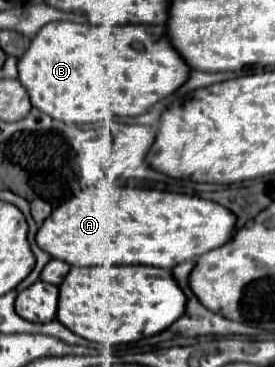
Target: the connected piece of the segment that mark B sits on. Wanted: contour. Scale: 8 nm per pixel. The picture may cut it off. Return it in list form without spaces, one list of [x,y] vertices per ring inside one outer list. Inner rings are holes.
[[[53,21],[39,29],[29,49],[17,63],[19,81],[27,89],[31,105],[63,123],[97,123],[107,115],[143,115],[159,99],[171,95],[189,77],[189,65],[171,47],[167,29],[161,25],[89,25]]]

